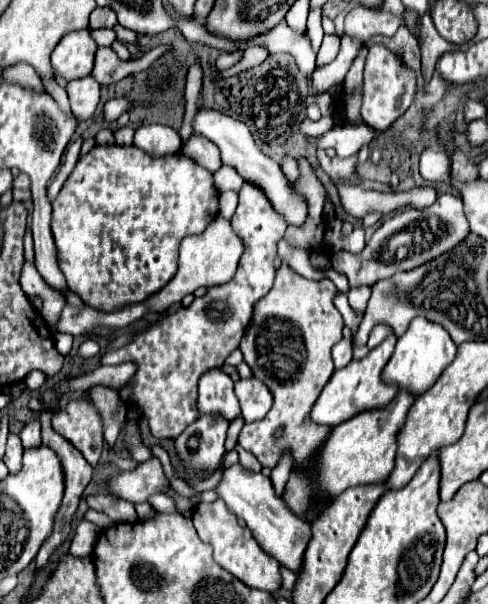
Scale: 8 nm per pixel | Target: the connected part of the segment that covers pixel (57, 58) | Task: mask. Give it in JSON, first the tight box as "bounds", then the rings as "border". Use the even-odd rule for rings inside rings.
{"bounds":[52,29,98,81],"border":[[[88,29],[64,35],[52,53],[52,67],[56,75],[64,77],[66,81],[90,75],[96,49],[98,45],[92,41]]]}

